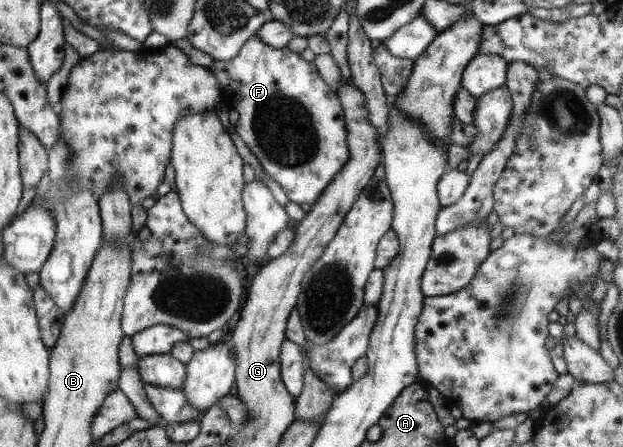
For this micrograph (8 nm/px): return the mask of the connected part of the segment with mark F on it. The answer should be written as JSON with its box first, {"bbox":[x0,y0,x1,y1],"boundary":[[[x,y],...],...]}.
{"bbox":[209,35,348,206],"boundary":[[[252,35],[244,42],[236,57],[228,61],[213,60],[213,68],[209,70],[214,74],[221,89],[221,95],[226,105],[234,109],[238,113],[239,118],[234,126],[235,132],[239,138],[244,142],[244,145],[252,152],[252,155],[259,161],[261,169],[267,173],[280,187],[284,190],[288,201],[292,203],[308,203],[310,206],[317,200],[317,197],[324,191],[324,188],[332,181],[332,178],[339,173],[348,161],[348,146],[347,146],[347,129],[344,125],[343,109],[339,104],[335,93],[319,78],[318,72],[313,62],[306,61],[299,53],[292,52],[287,47],[274,49],[272,46],[266,45],[260,41],[258,37]]]}

